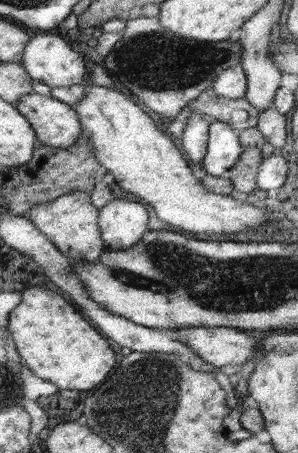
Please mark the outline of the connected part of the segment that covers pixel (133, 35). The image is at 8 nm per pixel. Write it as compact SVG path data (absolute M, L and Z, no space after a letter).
M160 17L135 18L126 22L124 36L117 42L105 60L109 74L113 74L121 87L129 88L146 108L170 120L181 114L187 105L204 97L204 91L212 86L223 70L243 62L240 42L208 42L189 40L174 34L163 26Z

